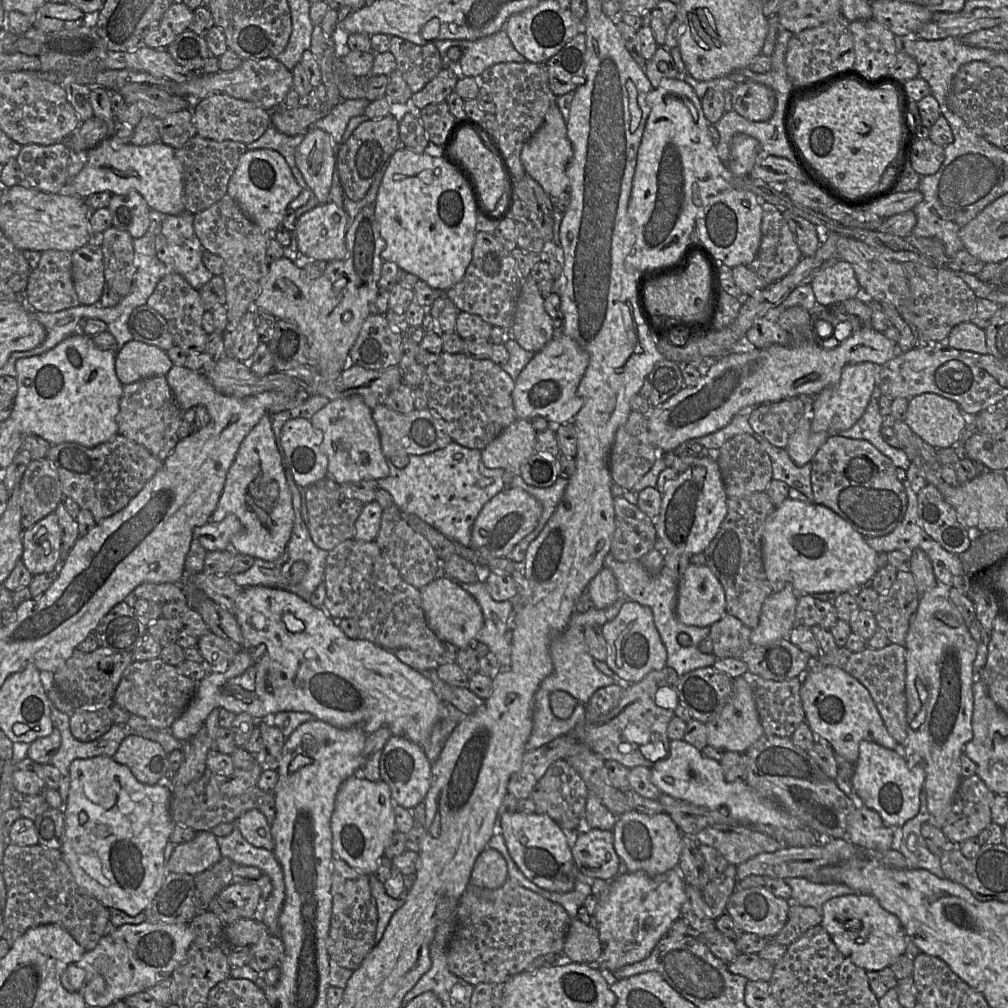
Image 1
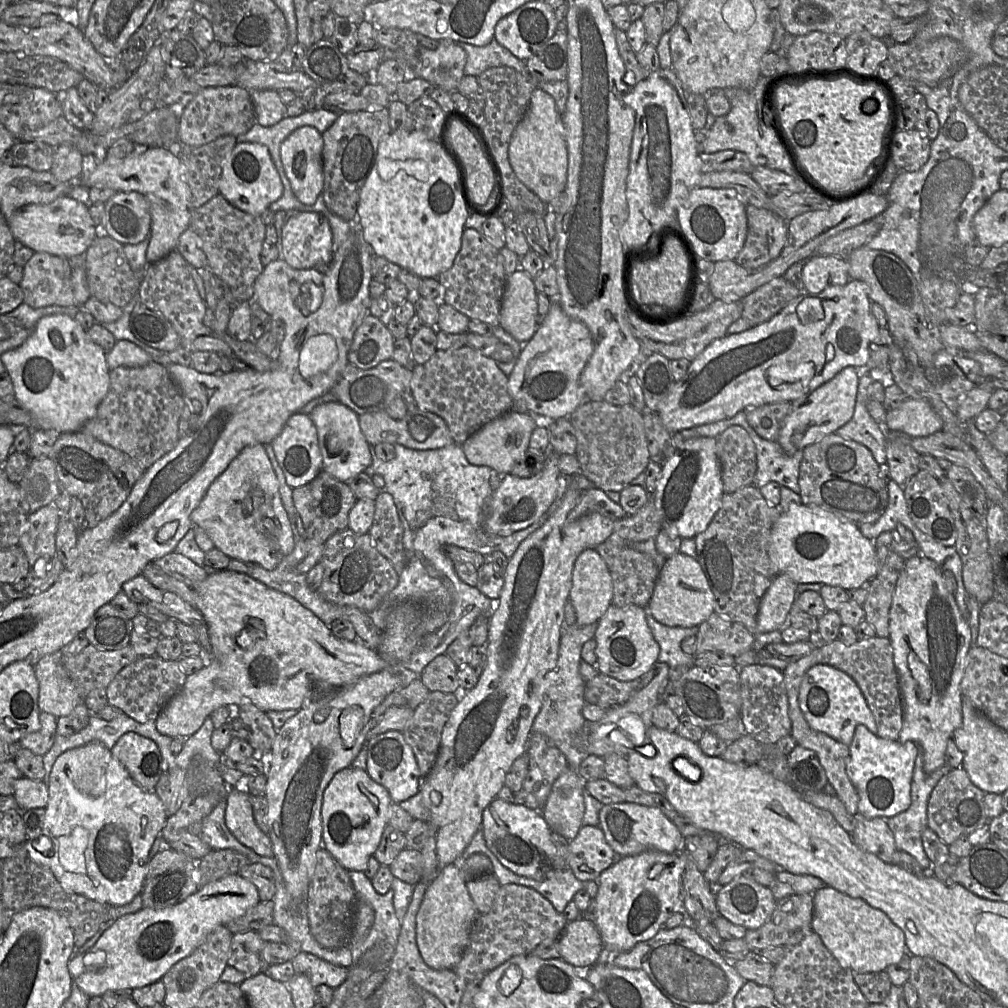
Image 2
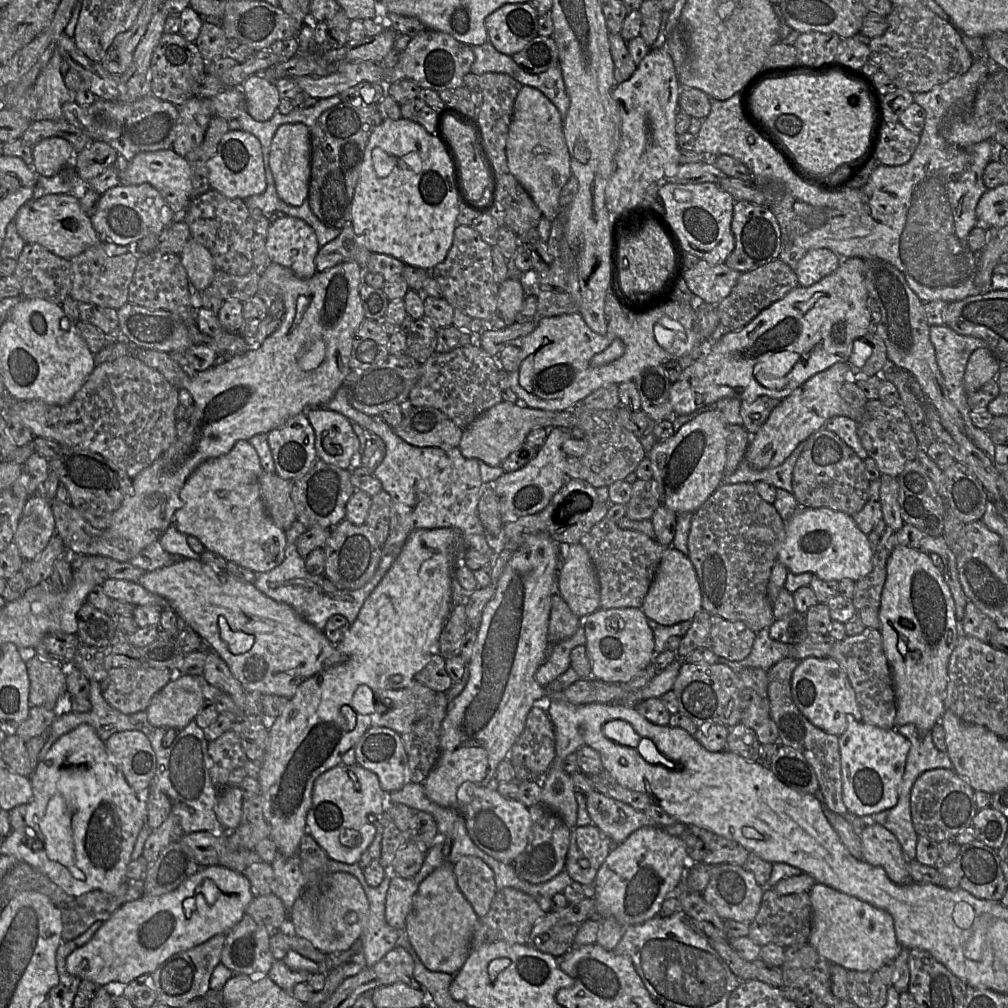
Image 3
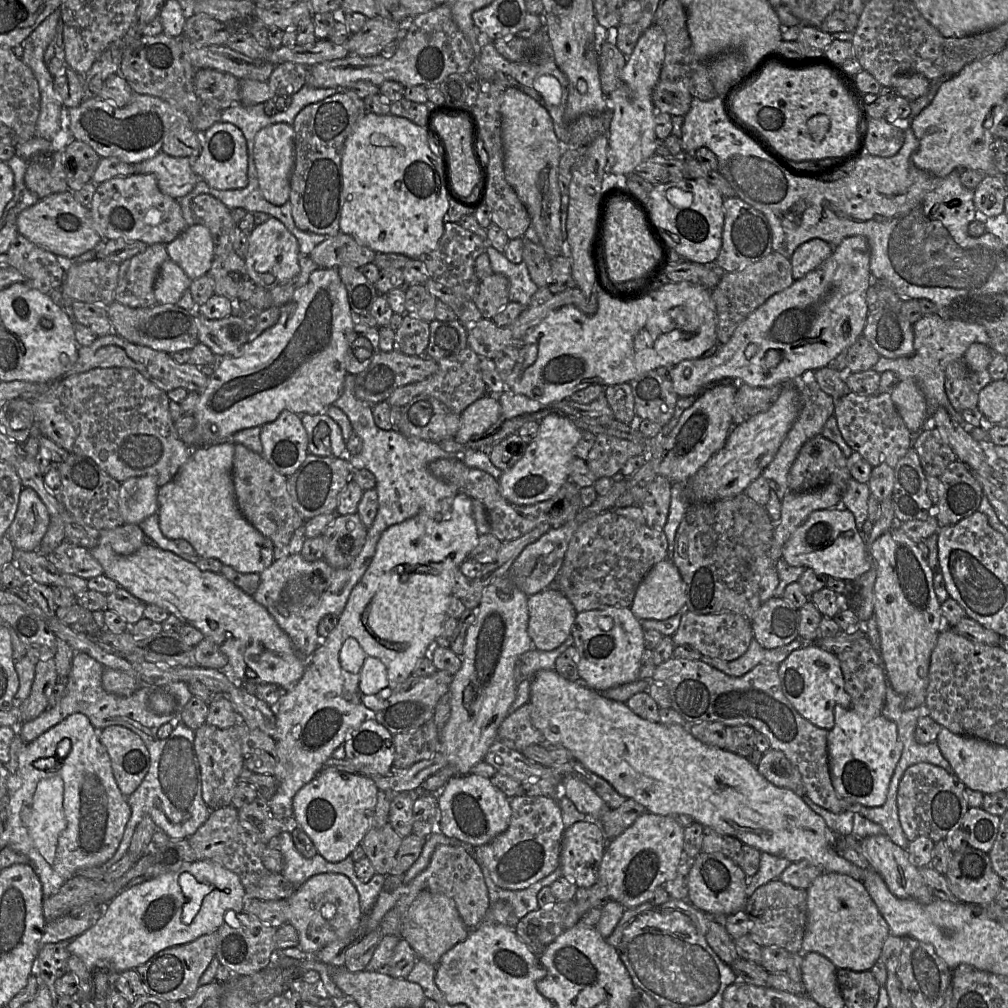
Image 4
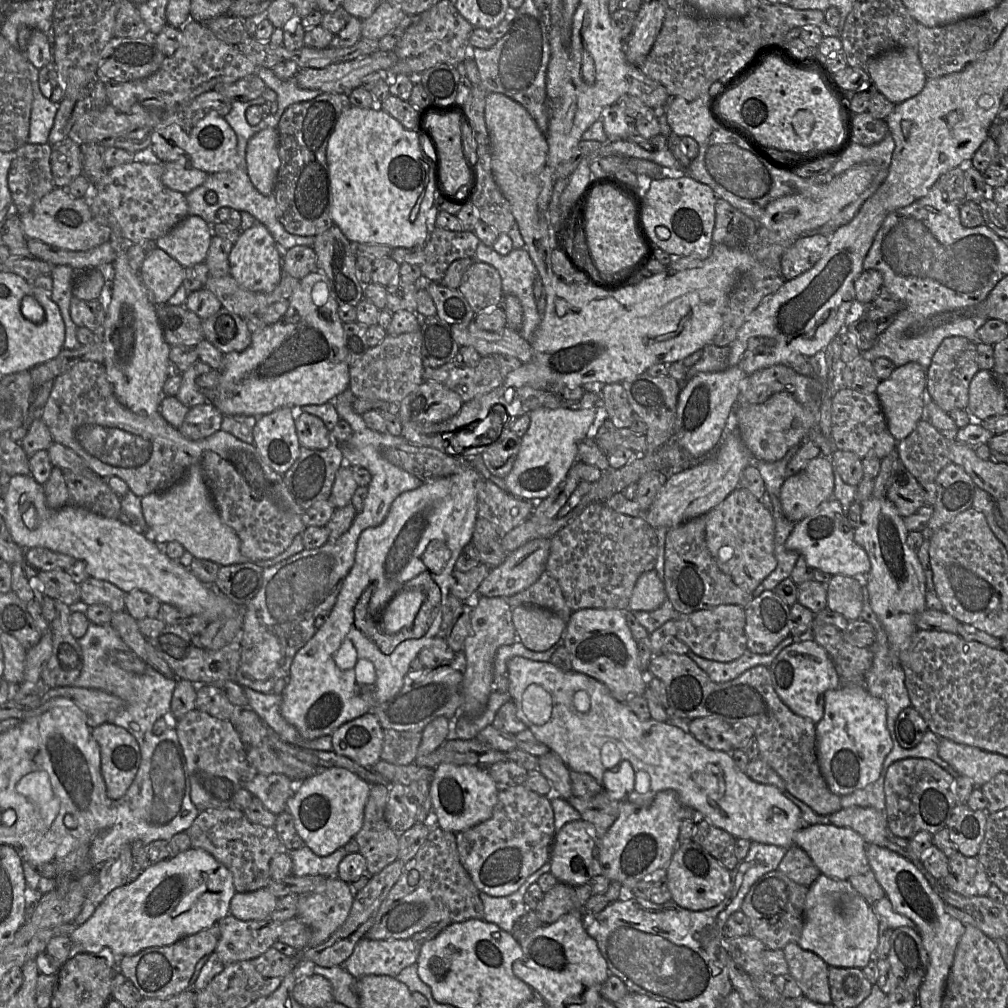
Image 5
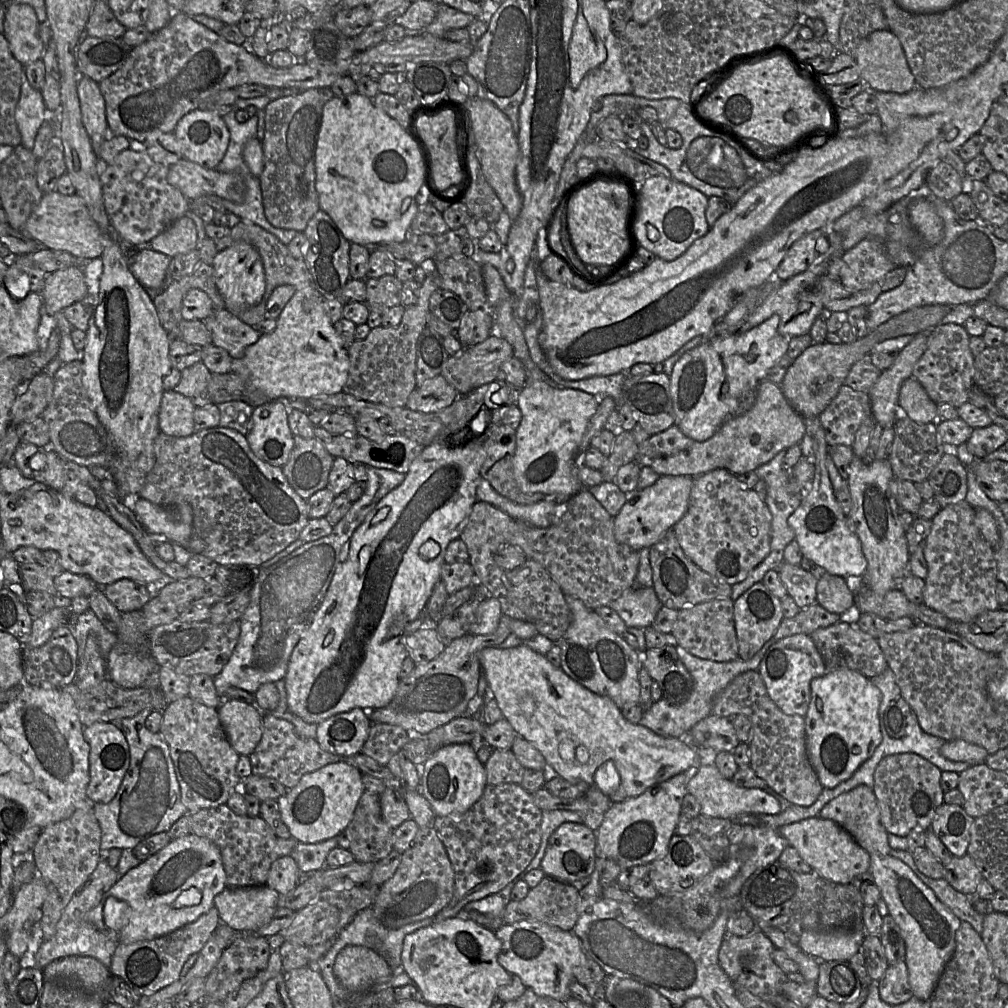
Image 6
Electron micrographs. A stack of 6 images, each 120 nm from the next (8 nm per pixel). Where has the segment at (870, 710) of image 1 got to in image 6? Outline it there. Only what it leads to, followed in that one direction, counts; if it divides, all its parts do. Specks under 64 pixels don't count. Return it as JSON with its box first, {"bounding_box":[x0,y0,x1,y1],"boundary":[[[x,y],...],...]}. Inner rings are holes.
{"bounding_box":[758,634,828,717],"boundary":[[[795,634],[770,646],[762,658],[758,672],[770,697],[784,713],[805,717],[811,701],[811,681],[825,675],[828,669],[812,637]]]}

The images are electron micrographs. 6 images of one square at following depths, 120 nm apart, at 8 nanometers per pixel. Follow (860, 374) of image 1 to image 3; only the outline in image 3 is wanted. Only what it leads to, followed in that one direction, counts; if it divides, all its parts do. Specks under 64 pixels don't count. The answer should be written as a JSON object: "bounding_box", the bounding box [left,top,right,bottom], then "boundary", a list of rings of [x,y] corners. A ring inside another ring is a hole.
{"bounding_box":[745,362,863,469],"boundary":[[[848,362],[836,363],[819,372],[784,398],[774,408],[761,429],[751,435],[746,450],[745,460],[754,469],[767,469],[783,463],[796,447],[806,441],[815,432],[825,428],[826,423],[836,416],[848,416],[859,422],[863,417],[863,409],[851,409],[839,395],[839,387],[847,381]]]}

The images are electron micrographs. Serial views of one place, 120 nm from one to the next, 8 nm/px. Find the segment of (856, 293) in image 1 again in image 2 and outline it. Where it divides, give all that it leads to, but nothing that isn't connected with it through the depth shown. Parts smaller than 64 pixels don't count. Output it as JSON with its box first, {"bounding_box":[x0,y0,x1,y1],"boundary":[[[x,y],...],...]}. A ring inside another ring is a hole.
{"bounding_box":[803,255,849,294],"boundary":[[[813,255],[804,262],[803,283],[808,293],[818,294],[829,285],[845,285],[849,280],[847,258]]]}

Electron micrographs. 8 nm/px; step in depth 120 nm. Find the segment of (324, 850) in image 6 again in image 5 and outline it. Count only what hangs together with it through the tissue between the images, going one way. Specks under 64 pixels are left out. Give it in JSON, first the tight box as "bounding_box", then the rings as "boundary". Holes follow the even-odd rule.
{"bounding_box":[284,846,348,877],"boundary":[[[307,846],[299,849],[284,848],[284,851],[292,860],[292,875],[297,877],[307,875],[337,877],[339,863],[348,854],[343,847],[328,856],[318,856]]]}

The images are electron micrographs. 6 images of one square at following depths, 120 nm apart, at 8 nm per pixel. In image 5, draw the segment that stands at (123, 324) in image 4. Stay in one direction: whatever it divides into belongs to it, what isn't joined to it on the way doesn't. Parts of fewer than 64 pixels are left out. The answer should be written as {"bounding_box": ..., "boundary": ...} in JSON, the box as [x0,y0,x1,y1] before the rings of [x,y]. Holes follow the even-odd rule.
{"bounding_box":[157,304,203,347],"boundary":[[[171,304],[157,306],[157,317],[165,341],[172,347],[196,347],[203,339],[202,321],[184,306]]]}

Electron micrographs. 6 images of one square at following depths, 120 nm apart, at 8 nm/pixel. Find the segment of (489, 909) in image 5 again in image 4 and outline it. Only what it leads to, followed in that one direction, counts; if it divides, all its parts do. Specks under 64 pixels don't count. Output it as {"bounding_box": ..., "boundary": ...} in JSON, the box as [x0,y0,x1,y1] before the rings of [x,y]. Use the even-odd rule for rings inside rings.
{"bounding_box":[481,867,562,919],"boundary":[[[482,867],[481,869],[488,888],[490,903],[493,904],[499,901],[510,903],[513,908],[513,913],[518,919],[539,909],[540,907],[537,900],[539,891],[543,887],[550,887],[555,880],[562,876],[560,869],[557,868],[554,872],[524,890],[506,890],[500,888],[493,882],[489,871],[485,867]]]}

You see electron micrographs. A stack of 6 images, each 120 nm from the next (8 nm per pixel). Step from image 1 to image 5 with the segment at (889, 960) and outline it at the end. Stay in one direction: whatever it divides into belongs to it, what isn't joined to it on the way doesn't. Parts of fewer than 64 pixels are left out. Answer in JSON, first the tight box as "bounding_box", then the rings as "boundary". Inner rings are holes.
{"bounding_box":[799,875,879,969],"boundary":[[[819,875],[809,888],[804,906],[804,925],[799,946],[812,951],[828,966],[863,969],[874,957],[879,943],[879,918],[849,880]]]}

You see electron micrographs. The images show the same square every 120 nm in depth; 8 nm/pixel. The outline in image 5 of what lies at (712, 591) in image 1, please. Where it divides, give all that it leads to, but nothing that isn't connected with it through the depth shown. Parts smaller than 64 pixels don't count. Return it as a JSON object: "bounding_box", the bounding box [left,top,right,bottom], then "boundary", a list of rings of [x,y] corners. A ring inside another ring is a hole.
{"bounding_box":[627,569,668,612],"boundary":[[[652,569],[638,578],[627,609],[632,612],[653,611],[666,600],[668,598],[663,579]]]}

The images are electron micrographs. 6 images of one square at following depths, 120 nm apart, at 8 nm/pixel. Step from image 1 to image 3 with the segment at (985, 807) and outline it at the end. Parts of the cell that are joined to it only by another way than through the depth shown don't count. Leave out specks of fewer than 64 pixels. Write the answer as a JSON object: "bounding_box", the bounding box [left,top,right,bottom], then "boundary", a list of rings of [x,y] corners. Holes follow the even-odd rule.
{"bounding_box":[910,768,979,843],"boundary":[[[936,768],[923,772],[915,781],[910,798],[911,818],[917,834],[939,843],[971,827],[979,810],[974,793],[975,790],[952,769]]]}

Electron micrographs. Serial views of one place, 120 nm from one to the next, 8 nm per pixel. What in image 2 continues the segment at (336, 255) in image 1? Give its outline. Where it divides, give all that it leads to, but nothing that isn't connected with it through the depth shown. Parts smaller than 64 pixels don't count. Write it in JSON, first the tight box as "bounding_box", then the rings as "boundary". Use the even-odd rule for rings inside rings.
{"bounding_box":[276,212,334,270],"boundary":[[[299,212],[292,216],[282,227],[276,243],[279,258],[296,269],[315,268],[322,270],[332,262],[334,256],[333,236],[329,221],[317,212]]]}

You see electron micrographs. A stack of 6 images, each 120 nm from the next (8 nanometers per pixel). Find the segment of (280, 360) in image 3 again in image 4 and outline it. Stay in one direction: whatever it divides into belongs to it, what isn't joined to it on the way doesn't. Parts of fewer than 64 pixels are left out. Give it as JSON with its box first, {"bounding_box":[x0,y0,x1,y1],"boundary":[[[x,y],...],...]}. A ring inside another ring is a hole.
{"bounding_box":[119,268,355,525],"boundary":[[[319,268],[315,270],[310,275],[308,282],[301,288],[298,288],[293,293],[291,300],[280,309],[281,315],[274,326],[257,336],[253,336],[237,353],[218,360],[216,369],[209,377],[206,388],[199,394],[199,400],[195,408],[194,416],[199,426],[199,438],[202,438],[204,446],[231,441],[232,435],[236,432],[252,427],[262,427],[264,424],[276,420],[280,413],[285,410],[298,415],[319,414],[323,409],[327,409],[329,406],[333,405],[333,403],[340,397],[347,374],[346,354],[348,340],[355,323],[353,321],[352,310],[348,300],[348,293],[341,281],[337,268]],[[154,476],[132,477],[121,483],[119,508],[124,524],[138,525],[157,514],[159,486]]]}

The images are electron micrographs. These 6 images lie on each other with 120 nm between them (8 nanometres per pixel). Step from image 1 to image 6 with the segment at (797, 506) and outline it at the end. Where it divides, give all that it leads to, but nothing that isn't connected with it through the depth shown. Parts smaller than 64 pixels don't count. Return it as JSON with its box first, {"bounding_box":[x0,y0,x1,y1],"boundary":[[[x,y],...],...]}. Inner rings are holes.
{"bounding_box":[788,456,867,578],"boundary":[[[814,456],[814,464],[815,474],[811,486],[803,494],[799,507],[788,518],[788,523],[795,533],[803,556],[826,569],[827,573],[844,578],[863,578],[867,560],[861,542],[839,506],[825,463],[817,461]]]}

